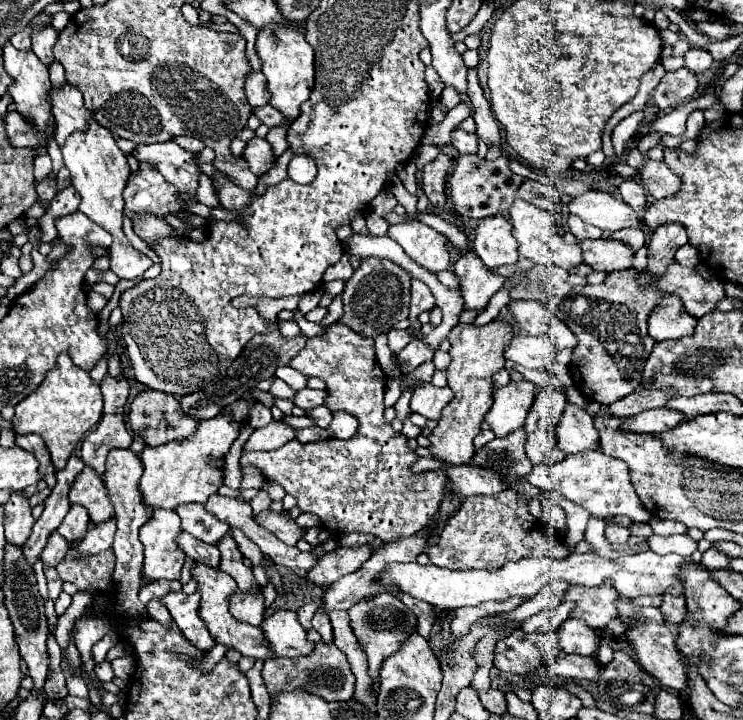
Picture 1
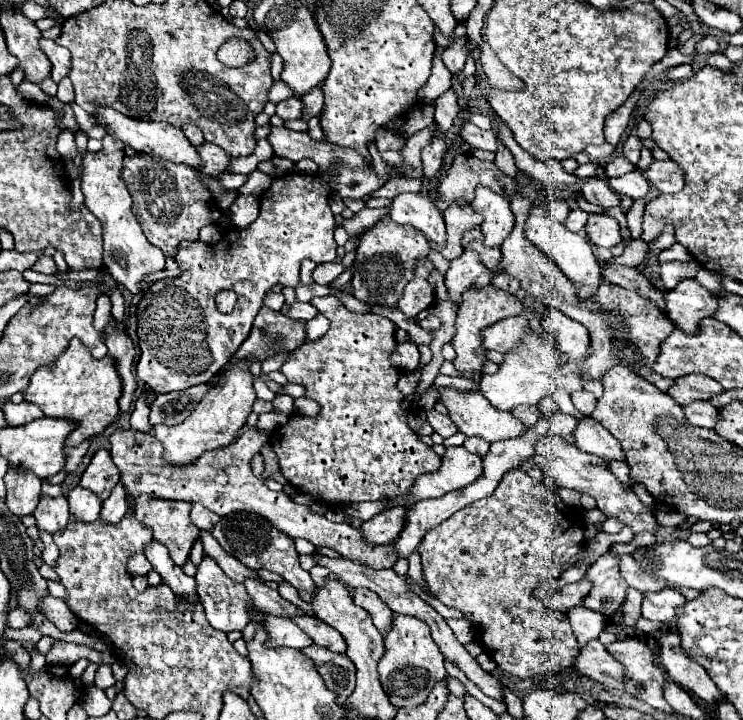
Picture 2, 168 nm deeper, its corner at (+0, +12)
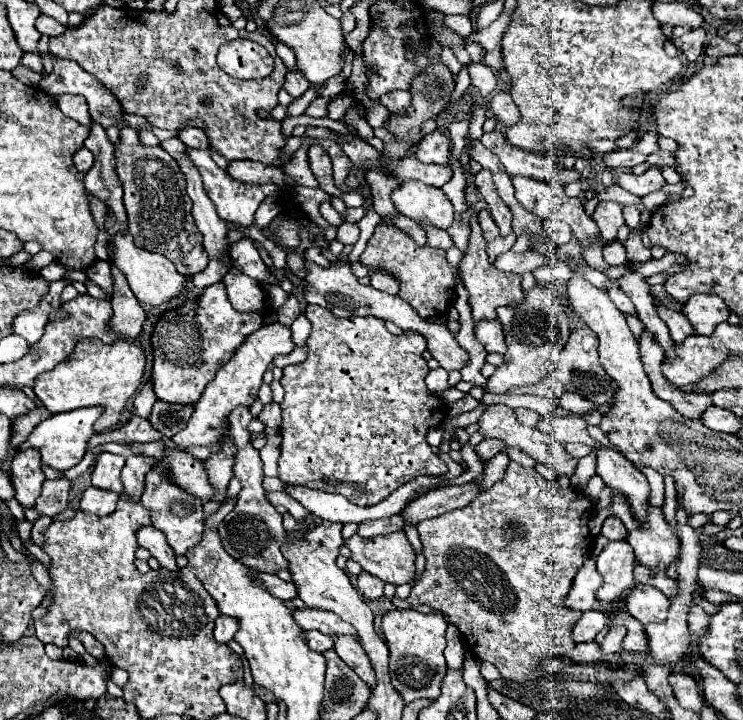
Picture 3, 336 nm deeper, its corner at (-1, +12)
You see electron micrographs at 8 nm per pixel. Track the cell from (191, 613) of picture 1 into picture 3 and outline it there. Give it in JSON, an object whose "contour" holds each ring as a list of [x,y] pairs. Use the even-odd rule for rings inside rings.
{"contour":[[[142,526],[136,532],[136,540],[138,540],[138,546],[146,548],[154,558],[158,558],[162,568],[178,572],[178,566],[176,566],[176,560],[174,560],[174,552],[172,552],[166,536],[162,536],[162,532],[158,532],[154,526]]]}

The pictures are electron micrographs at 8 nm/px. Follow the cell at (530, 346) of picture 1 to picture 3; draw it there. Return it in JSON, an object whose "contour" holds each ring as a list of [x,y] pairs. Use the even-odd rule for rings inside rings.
{"contour":[[[482,320],[482,324],[474,326],[474,334],[488,352],[498,352],[498,354],[506,352],[504,332],[502,332],[502,324],[498,320]]]}

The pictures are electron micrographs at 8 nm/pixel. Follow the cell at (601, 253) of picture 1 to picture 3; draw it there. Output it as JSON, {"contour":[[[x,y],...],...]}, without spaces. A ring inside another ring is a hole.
{"contour":[[[604,200],[596,206],[596,212],[594,212],[592,220],[600,228],[600,234],[602,234],[604,240],[608,240],[608,242],[616,240],[618,228],[624,224],[622,212],[624,212],[624,206],[614,202],[614,200]]]}

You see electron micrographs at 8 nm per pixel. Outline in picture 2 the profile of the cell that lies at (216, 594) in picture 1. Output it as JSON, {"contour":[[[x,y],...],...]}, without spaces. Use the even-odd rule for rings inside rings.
{"contour":[[[267,616],[263,620],[263,628],[267,632],[269,644],[273,644],[273,646],[289,646],[289,648],[301,650],[301,648],[313,644],[309,640],[309,636],[305,636],[305,632],[299,630],[297,624],[293,624],[291,620],[279,618],[279,616]]]}

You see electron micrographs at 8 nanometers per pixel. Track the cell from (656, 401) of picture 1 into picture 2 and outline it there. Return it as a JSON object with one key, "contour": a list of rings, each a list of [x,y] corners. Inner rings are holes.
{"contour":[[[689,374],[683,378],[677,378],[673,388],[669,388],[667,396],[671,396],[677,404],[687,404],[691,400],[709,400],[713,394],[723,392],[723,386],[707,376]]]}

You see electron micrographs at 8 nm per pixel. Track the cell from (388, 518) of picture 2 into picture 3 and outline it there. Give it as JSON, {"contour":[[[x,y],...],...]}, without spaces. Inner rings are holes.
{"contour":[[[472,482],[462,484],[462,486],[444,486],[444,488],[430,490],[422,498],[418,498],[410,506],[406,506],[404,520],[412,522],[412,524],[418,524],[420,520],[436,518],[436,516],[440,516],[440,514],[444,514],[448,510],[464,508],[478,494],[480,492],[478,492],[478,488],[474,488]]]}

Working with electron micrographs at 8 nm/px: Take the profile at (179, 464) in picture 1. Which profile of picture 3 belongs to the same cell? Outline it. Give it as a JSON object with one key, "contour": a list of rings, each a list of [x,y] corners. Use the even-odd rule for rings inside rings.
{"contour":[[[270,322],[270,324],[262,324],[256,332],[252,332],[242,346],[234,352],[234,356],[230,358],[230,362],[226,362],[218,372],[216,378],[204,388],[202,398],[196,402],[194,406],[194,414],[188,420],[186,428],[178,434],[172,436],[172,440],[178,444],[180,450],[186,450],[188,446],[210,446],[216,444],[222,436],[222,430],[226,428],[226,420],[228,414],[236,408],[236,406],[250,406],[256,396],[258,396],[258,388],[262,384],[262,374],[268,370],[268,364],[274,360],[274,356],[280,354],[288,354],[294,350],[294,342],[292,342],[292,332],[288,326],[280,324],[280,322]]]}

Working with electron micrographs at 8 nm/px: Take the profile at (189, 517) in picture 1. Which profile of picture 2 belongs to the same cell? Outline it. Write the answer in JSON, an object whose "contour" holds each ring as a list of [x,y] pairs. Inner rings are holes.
{"contour":[[[191,504],[191,520],[199,530],[211,530],[217,524],[217,520],[221,520],[221,516],[209,512],[203,504]]]}

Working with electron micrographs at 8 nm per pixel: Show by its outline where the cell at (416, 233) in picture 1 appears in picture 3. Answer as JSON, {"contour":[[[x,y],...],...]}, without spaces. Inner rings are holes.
{"contour":[[[408,180],[392,192],[392,202],[396,210],[412,220],[428,218],[436,228],[446,230],[454,222],[454,208],[446,194],[436,186],[422,184],[418,180]]]}

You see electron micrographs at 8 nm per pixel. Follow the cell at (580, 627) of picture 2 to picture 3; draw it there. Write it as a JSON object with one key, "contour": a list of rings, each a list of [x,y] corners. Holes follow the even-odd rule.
{"contour":[[[590,610],[590,612],[584,612],[582,618],[576,622],[574,630],[572,630],[572,638],[576,642],[592,642],[594,636],[606,626],[606,616],[604,612],[598,612],[598,610]]]}

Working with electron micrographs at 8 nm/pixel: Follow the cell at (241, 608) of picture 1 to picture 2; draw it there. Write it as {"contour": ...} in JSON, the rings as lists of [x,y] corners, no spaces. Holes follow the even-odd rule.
{"contour":[[[205,556],[203,562],[199,564],[197,574],[195,574],[195,580],[197,580],[197,594],[199,594],[199,598],[201,598],[201,604],[203,604],[203,608],[205,608],[205,614],[207,614],[209,624],[211,624],[215,630],[221,630],[221,632],[243,630],[245,624],[247,624],[249,618],[251,618],[251,614],[249,614],[251,600],[249,600],[249,596],[247,596],[243,584],[233,582],[233,580],[226,576],[223,570],[217,566],[217,562],[211,560],[209,556]],[[223,588],[227,590],[227,598],[225,598],[225,600],[223,600]]]}

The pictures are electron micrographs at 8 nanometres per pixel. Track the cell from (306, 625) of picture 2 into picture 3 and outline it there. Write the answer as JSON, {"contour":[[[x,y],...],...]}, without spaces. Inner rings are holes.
{"contour":[[[334,636],[334,644],[336,644],[334,648],[336,648],[338,656],[368,684],[368,688],[374,688],[376,674],[370,666],[370,658],[360,648],[360,644],[356,644],[356,640],[352,636]]]}

